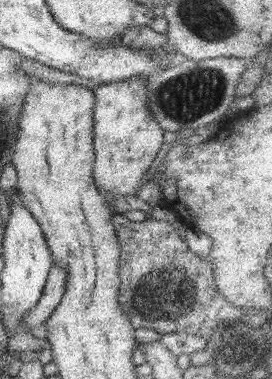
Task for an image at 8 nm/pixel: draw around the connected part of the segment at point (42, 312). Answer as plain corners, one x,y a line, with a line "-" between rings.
53,263
39,303
31,309
31,313
27,313
27,317
23,317
23,332
29,334
37,325
47,322
63,299
63,293
67,291
67,277
69,274
65,266

